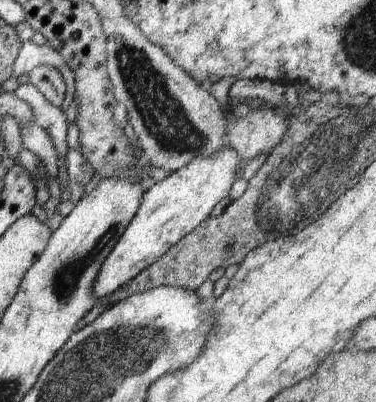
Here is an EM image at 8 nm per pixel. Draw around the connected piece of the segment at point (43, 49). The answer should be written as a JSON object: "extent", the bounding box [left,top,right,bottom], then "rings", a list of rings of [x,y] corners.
{"extent":[13,41,74,101],"rings":[[[32,41],[23,42],[22,48],[13,66],[13,76],[28,74],[36,66],[54,66],[67,83],[67,101],[74,97],[74,72],[68,68],[66,61],[47,42],[44,45]]]}

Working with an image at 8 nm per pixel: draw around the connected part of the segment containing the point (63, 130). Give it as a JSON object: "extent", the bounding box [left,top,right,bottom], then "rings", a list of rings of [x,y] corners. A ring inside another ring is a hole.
{"extent":[13,83,70,158],"rings":[[[30,83],[20,85],[13,93],[32,108],[35,123],[50,134],[56,147],[57,158],[66,158],[70,149],[66,139],[69,121],[64,108],[52,106]]]}

